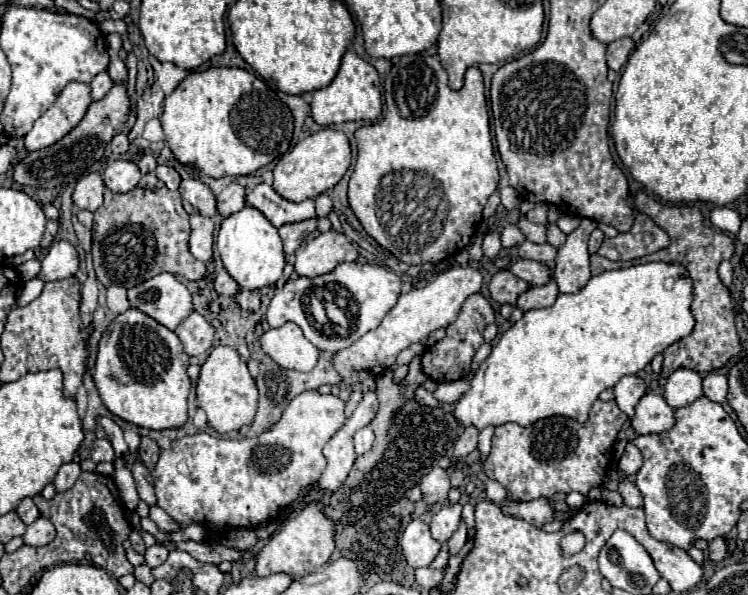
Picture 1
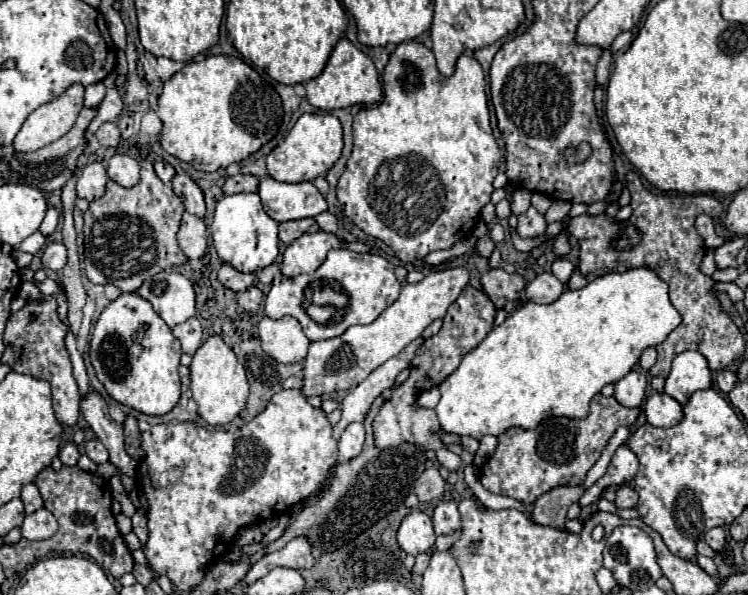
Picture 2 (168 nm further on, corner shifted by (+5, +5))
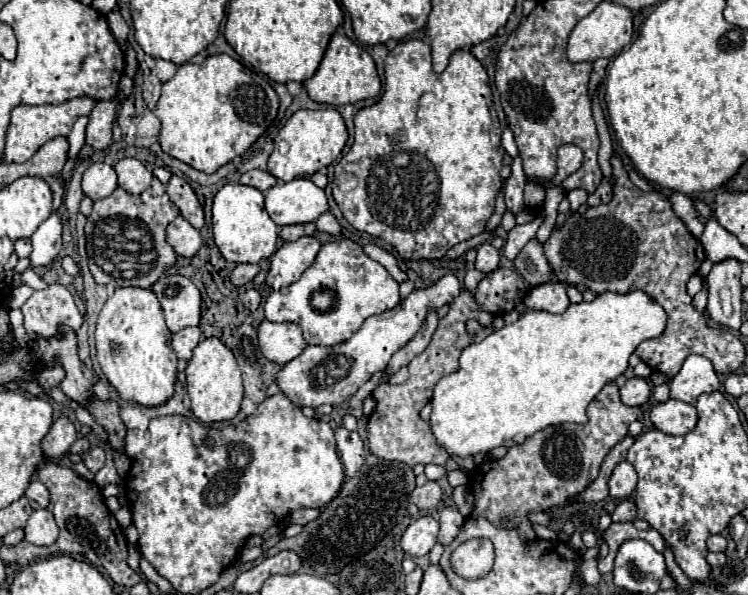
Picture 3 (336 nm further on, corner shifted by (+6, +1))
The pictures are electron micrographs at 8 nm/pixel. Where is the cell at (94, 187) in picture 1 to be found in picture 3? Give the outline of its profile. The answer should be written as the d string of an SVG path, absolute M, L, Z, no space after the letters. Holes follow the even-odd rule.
M94 163L94 165L90 165L84 171L82 191L92 201L108 197L116 187L118 187L118 183L116 183L116 173L114 173L112 165L108 165L108 163Z

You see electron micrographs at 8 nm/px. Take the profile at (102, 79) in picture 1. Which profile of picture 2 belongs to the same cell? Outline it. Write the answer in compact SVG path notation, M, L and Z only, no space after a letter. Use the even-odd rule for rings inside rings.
M93 83L85 87L85 107L97 109L105 97L105 85L103 83Z

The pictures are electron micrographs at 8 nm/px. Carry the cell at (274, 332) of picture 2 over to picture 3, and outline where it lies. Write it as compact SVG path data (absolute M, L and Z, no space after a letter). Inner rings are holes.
M262 321L258 327L258 345L266 359L286 365L296 359L304 349L306 341L302 337L302 329L296 323L272 323Z

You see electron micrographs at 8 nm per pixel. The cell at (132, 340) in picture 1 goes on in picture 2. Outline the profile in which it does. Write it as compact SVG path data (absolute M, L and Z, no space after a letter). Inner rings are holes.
M121 293L101 311L93 327L89 357L99 381L115 401L147 415L163 415L177 405L181 345L141 295Z

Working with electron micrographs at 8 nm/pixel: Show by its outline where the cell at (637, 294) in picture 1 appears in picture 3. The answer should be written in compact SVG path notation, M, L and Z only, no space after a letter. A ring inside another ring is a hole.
M636 289L636 291L628 291L624 295L620 293L612 293L612 291L604 291L600 295L596 295L596 299L592 303L576 303L576 305L570 305L564 313L560 315L554 315L554 313L548 313L548 311L532 311L528 309L518 321L510 323L510 325L504 325L502 329L490 333L484 341L480 343L472 343L468 345L462 355L460 355L460 367L456 373L450 373L446 377L442 377L434 389L434 395L432 395L432 431L438 439L438 443L450 453L450 455L458 455L458 457L468 457L468 455L476 455L476 453L488 453L492 451L494 447L512 447L512 445L518 445L522 443L526 437L534 435L536 431L540 429L546 429L548 425L560 425L560 423L586 423L588 417L586 417L586 407L588 403L598 395L598 391L614 381L616 377L620 377L626 369L628 369L628 359L630 355L636 351L636 347L646 341L646 339L656 339L664 333L666 329L666 323L668 323L668 315L666 311L662 309L662 305L658 305L654 299L650 299L650 295L646 295L642 289Z

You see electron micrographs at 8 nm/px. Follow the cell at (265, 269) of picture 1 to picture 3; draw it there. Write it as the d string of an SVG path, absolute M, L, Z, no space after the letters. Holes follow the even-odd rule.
M228 183L216 193L212 205L212 233L222 257L232 263L260 263L276 251L278 225L268 217L262 193L248 185Z

